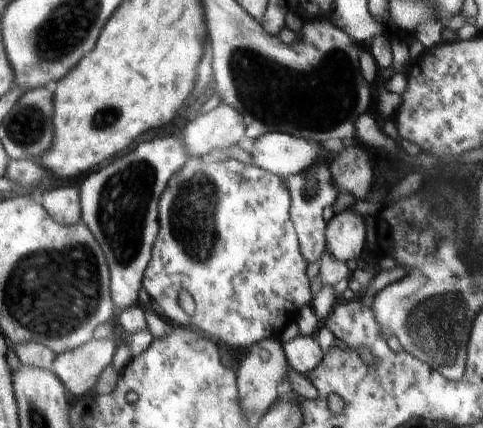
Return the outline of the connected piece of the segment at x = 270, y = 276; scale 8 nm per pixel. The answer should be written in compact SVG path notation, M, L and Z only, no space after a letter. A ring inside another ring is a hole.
M190 159L176 175L170 177L166 189L162 192L159 199L159 232L158 237L151 251L151 260L144 273L144 286L148 292L149 299L158 303L164 311L164 315L171 323L178 327L196 327L198 326L208 337L218 341L230 352L238 352L241 349L249 349L259 341L266 338L272 338L281 342L284 327L292 321L297 321L300 309L304 306L310 306L314 299L310 290L310 281L306 275L306 266L308 262L302 255L299 239L290 217L291 195L285 179L274 172L262 169L256 165L240 163L235 159L220 161L218 163L204 163L200 159ZM190 293L196 304L194 315L190 316L182 310L178 303L178 295Z

